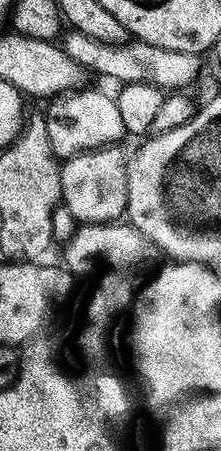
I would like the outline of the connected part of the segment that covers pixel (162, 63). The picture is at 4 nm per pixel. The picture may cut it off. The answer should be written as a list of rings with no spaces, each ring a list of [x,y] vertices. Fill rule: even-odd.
[[[69,30],[64,39],[62,51],[67,58],[72,59],[85,72],[97,71],[108,79],[117,79],[117,84],[148,83],[165,92],[172,93],[184,86],[200,71],[200,55],[187,55],[177,51],[167,51],[149,43],[132,41],[129,43],[103,43],[94,41],[94,37],[86,37],[82,33]]]

